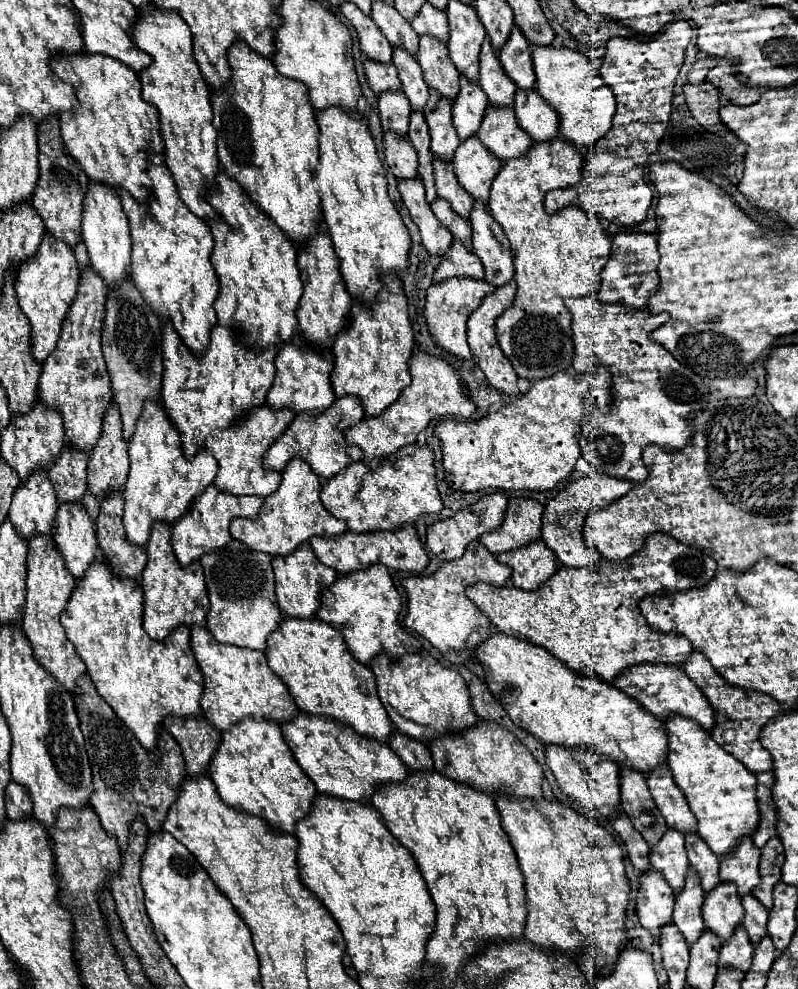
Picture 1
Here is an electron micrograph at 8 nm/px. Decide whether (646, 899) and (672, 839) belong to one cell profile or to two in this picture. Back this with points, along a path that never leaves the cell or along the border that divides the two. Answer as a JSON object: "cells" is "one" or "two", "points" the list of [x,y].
{"cells":"two","points":[[651,867],[655,868],[655,870],[658,871],[660,875],[664,876],[664,879],[668,882],[668,887],[671,887],[672,891],[677,894]]}

